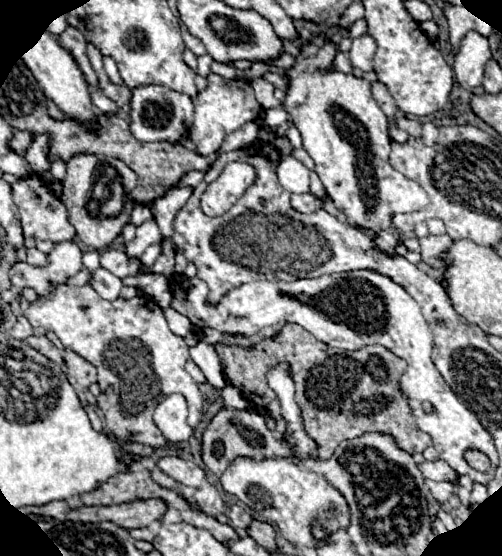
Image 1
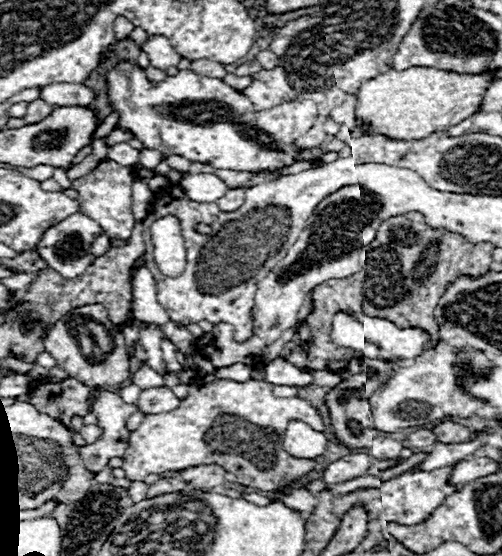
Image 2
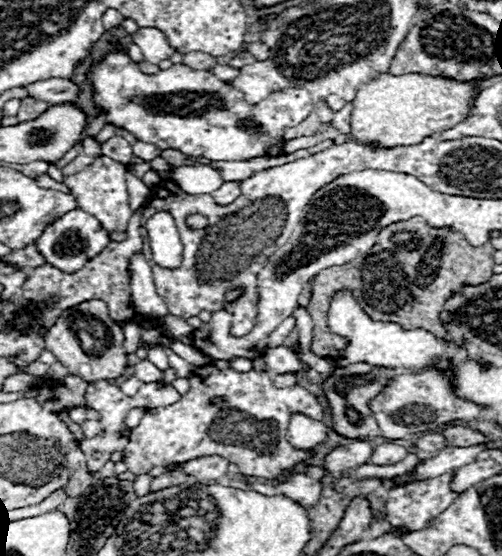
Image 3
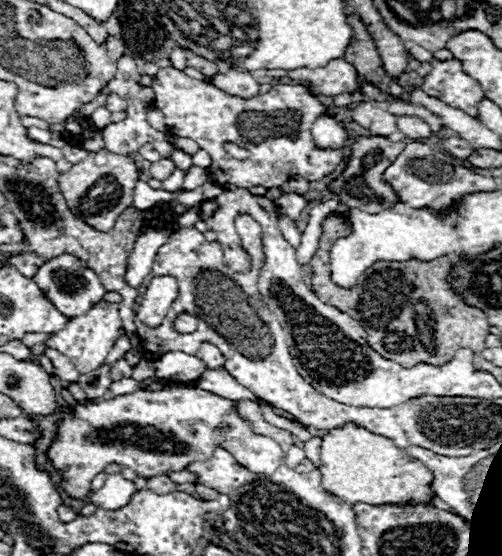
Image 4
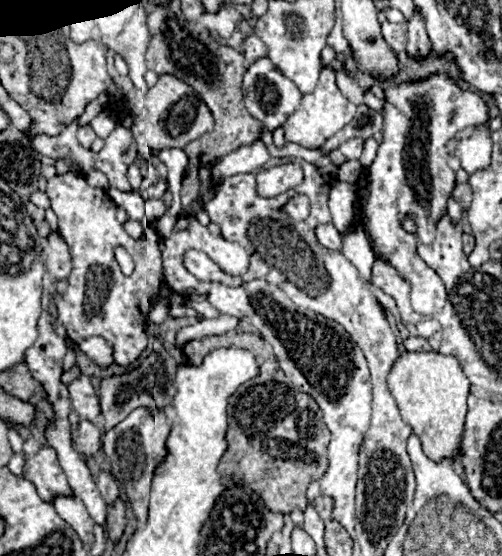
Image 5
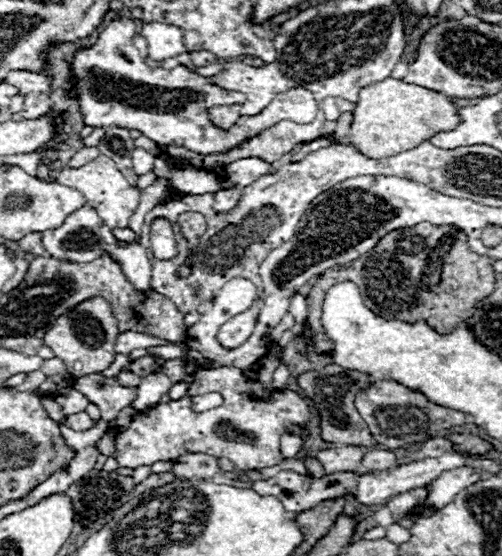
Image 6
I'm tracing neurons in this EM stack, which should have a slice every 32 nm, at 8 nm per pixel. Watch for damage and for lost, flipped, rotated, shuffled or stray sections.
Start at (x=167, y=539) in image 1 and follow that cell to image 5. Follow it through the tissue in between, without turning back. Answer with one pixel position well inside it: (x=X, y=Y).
(x=42, y=470)

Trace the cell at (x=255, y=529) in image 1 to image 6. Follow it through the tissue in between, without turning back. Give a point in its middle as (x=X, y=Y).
(x=466, y=444)

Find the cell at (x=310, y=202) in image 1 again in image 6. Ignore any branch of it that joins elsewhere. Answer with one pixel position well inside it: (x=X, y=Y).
(x=225, y=200)

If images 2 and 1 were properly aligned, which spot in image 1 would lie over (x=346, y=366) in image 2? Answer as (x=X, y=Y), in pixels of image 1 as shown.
(x=255, y=400)

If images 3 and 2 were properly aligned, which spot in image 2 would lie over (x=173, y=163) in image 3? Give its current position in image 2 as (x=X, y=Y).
(x=178, y=170)

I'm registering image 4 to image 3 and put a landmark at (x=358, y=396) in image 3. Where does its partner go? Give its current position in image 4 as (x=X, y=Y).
(x=376, y=180)

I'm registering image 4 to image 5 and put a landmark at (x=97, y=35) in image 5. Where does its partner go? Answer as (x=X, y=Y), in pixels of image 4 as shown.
(x=11, y=109)

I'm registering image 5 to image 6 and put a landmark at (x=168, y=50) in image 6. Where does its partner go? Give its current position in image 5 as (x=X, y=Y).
(x=466, y=159)

